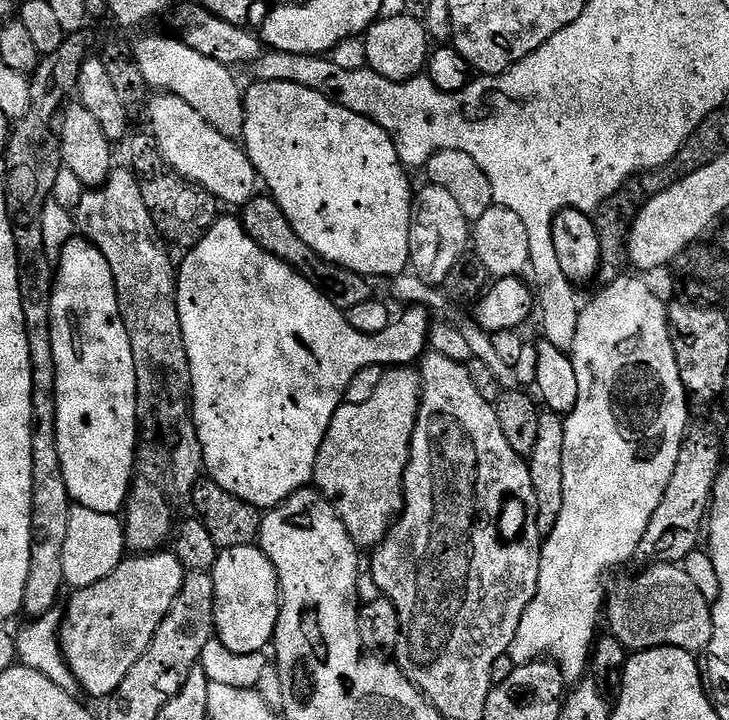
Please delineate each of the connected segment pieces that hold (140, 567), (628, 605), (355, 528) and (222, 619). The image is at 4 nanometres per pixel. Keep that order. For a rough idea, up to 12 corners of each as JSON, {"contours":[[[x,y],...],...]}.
{"contours":[[[175,551],[132,554],[71,593],[60,645],[108,698],[170,614]],[[683,567],[611,585],[606,624],[632,652],[705,651],[712,604]],[[419,371],[340,405],[312,479],[357,549],[404,511]],[[256,544],[221,551],[211,570],[215,639],[264,652],[280,579]]]}

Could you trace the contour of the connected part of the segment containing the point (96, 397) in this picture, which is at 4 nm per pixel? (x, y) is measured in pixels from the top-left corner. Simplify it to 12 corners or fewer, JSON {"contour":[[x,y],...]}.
{"contour":[[110,262],[54,268],[58,458],[115,516],[138,464],[134,350]]}

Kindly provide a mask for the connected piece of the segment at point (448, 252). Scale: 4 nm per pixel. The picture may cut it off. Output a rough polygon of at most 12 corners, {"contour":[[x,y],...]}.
{"contour":[[442,186],[415,193],[410,268],[443,286],[470,222]]}

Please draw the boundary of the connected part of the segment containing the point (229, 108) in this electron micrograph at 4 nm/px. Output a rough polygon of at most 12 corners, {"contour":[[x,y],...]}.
{"contour":[[178,38],[134,44],[149,89],[182,98],[218,134],[244,135],[233,69]]}

